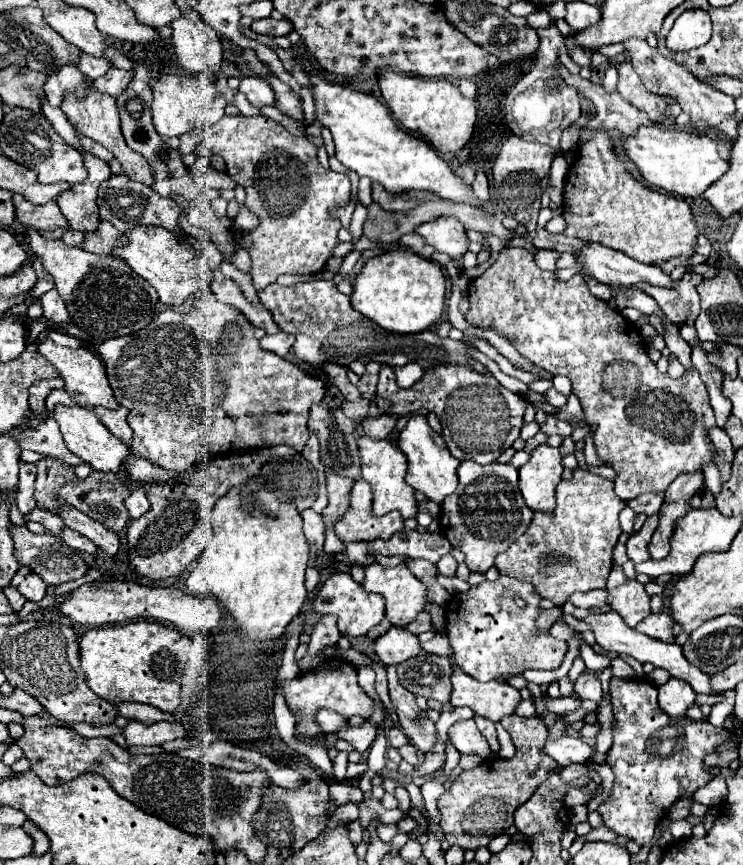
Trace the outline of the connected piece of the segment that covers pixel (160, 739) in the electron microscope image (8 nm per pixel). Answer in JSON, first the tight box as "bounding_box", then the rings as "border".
{"bounding_box":[122,722,186,746],"border":[[[130,722],[126,728],[122,728],[122,736],[126,738],[128,746],[160,746],[168,740],[184,738],[186,730],[180,722],[156,722],[156,724],[144,724],[144,722]]]}

